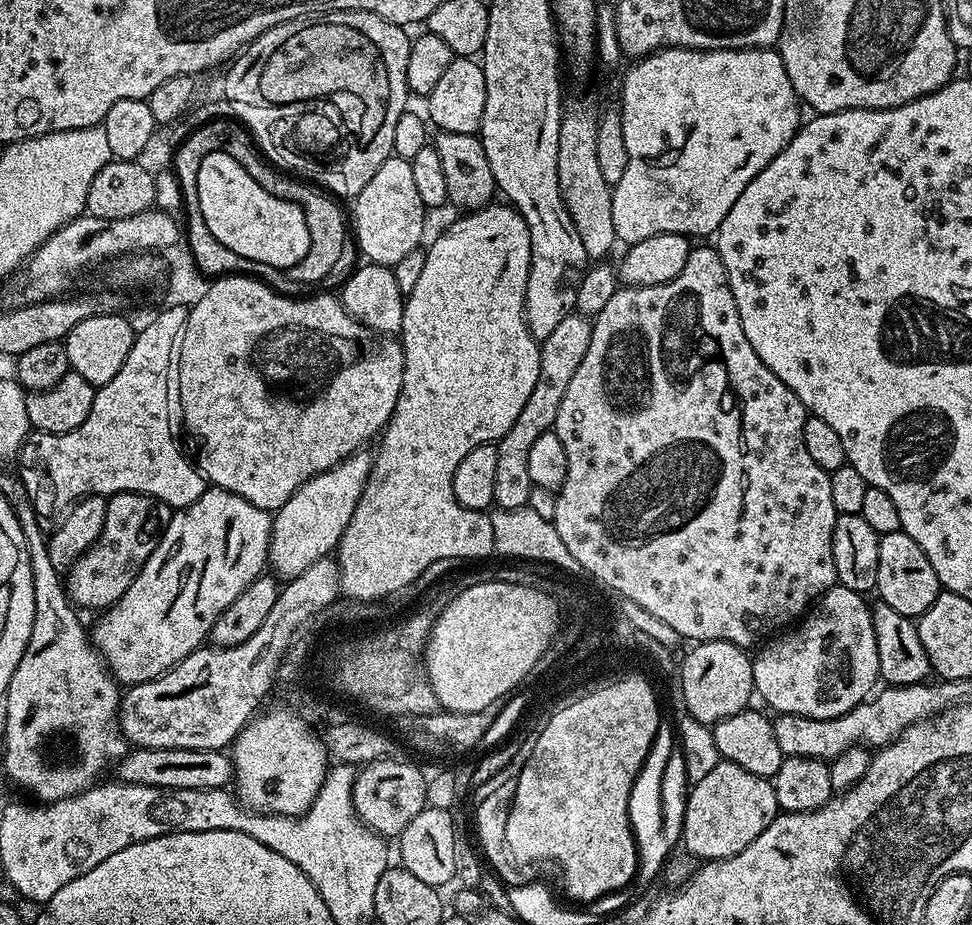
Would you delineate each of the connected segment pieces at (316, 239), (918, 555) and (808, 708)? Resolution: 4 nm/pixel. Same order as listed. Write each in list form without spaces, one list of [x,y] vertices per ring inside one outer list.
[[[279,171],[275,172],[274,180],[276,180],[276,186],[267,188],[267,191],[270,194],[274,194],[275,197],[292,201],[299,206],[306,221],[306,230],[309,231],[310,235],[310,247],[306,250],[306,256],[288,270],[289,279],[300,281],[305,286],[323,283],[325,276],[330,274],[330,270],[338,262],[339,255],[342,254],[342,247],[348,243],[345,211],[343,214],[338,206],[339,201],[335,197],[328,195],[327,191],[321,187],[300,181],[299,179],[297,179],[298,181],[292,180],[284,172]]]
[[[891,532],[881,536],[878,546],[878,578],[875,595],[886,606],[894,606],[898,614],[919,618],[936,601],[942,589],[938,582],[938,574],[934,574],[934,566],[930,566],[930,558],[922,554],[922,546],[910,538],[905,532]]]
[[[837,583],[835,588],[829,588],[816,601],[811,611],[799,623],[789,627],[783,634],[769,639],[759,649],[761,652],[755,653],[752,662],[755,695],[761,696],[770,707],[776,708],[775,710],[793,712],[799,716],[819,720],[844,716],[851,708],[865,703],[877,687],[880,667],[878,642],[874,642],[872,610],[869,601],[864,600],[867,599],[861,593]]]

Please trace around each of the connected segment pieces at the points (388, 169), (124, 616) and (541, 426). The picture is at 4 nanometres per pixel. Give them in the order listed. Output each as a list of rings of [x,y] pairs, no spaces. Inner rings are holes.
[[[391,155],[378,166],[378,174],[362,186],[355,196],[350,216],[356,219],[355,243],[365,261],[373,264],[395,266],[415,248],[421,247],[424,236],[424,215],[426,209],[422,198],[418,198],[418,186],[414,183],[414,173],[410,171],[412,161]]]
[[[215,486],[205,490],[190,506],[175,509],[158,546],[154,546],[154,554],[146,558],[134,582],[130,582],[130,590],[126,590],[111,608],[101,611],[100,621],[90,628],[92,647],[100,653],[117,685],[150,682],[201,647],[209,639],[222,610],[250,586],[254,574],[265,571],[271,533],[269,512],[246,502],[246,498],[238,494]]]
[[[573,314],[562,318],[550,338],[540,344],[540,365],[538,366],[538,382],[534,382],[534,390],[530,390],[530,398],[526,398],[526,406],[522,406],[522,414],[518,414],[518,422],[506,430],[504,437],[496,444],[498,463],[494,478],[493,505],[497,509],[514,511],[527,505],[532,490],[530,482],[529,455],[530,446],[534,446],[543,432],[551,432],[556,427],[558,406],[562,406],[562,398],[566,395],[566,386],[570,386],[570,378],[578,371],[582,358],[586,358],[586,346],[590,346],[592,320],[587,316]]]

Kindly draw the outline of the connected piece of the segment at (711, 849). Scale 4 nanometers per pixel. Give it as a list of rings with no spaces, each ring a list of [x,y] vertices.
[[[721,760],[706,778],[691,785],[684,815],[682,848],[689,852],[689,857],[697,856],[697,861],[700,862],[725,860],[746,850],[746,846],[750,846],[750,842],[754,842],[754,838],[758,838],[758,834],[762,834],[762,830],[770,826],[770,822],[777,814],[776,795],[772,789],[771,779],[750,774],[750,770],[742,770],[742,766],[729,760]]]

